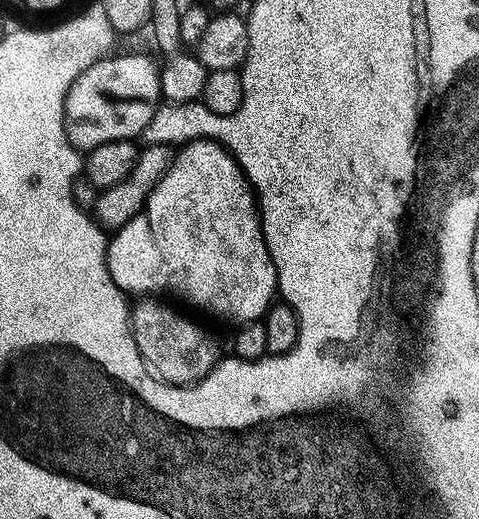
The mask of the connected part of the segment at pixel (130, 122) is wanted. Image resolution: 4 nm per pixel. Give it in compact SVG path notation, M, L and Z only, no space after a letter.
M109 54L97 61L89 69L85 69L76 80L66 97L65 119L67 121L70 140L76 147L88 150L103 142L116 140L136 141L144 133L145 127L153 122L161 95L161 69L158 61L149 56L115 56Z

